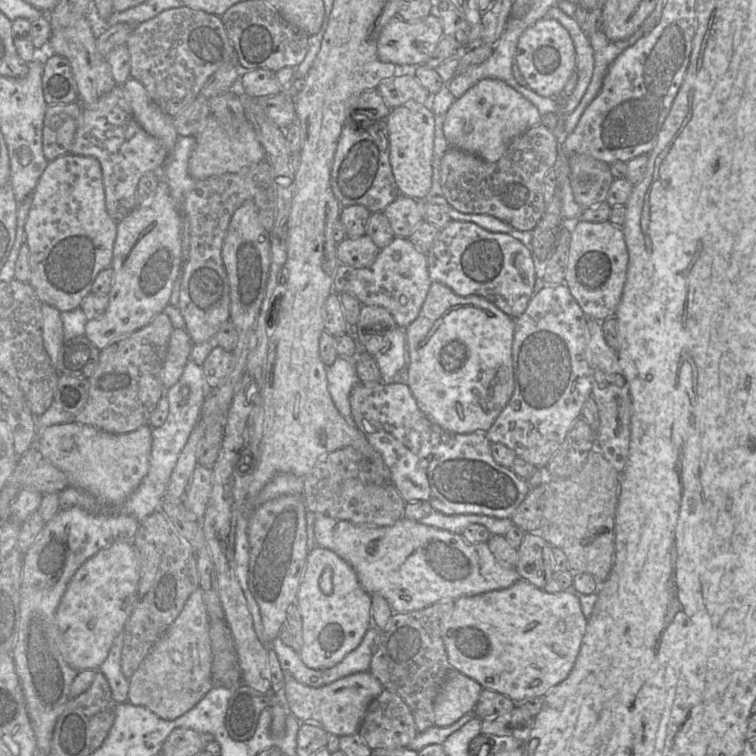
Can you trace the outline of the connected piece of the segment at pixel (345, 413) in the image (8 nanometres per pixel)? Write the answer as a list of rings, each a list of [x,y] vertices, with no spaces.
[[[338,355],[335,362],[327,367],[327,381],[336,408],[349,424],[355,424],[349,403],[350,391],[359,382],[354,359]]]

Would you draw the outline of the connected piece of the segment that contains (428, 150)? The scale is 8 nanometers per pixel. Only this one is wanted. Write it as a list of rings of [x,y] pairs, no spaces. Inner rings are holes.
[[[405,103],[392,108],[385,118],[389,138],[389,159],[400,194],[424,200],[432,185],[432,160],[434,149],[434,113],[429,105]]]

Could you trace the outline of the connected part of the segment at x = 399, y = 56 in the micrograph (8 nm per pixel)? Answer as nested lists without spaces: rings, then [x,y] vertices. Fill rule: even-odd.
[[[433,6],[430,15],[414,22],[394,16],[378,38],[378,57],[395,65],[425,64],[443,35],[442,22]]]

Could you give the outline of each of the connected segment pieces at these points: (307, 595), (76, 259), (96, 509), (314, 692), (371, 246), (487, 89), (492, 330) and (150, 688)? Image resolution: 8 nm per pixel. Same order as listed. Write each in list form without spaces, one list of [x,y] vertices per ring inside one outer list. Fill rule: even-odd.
[[[318,545],[308,553],[305,571],[296,595],[296,604],[302,617],[303,645],[299,656],[311,669],[329,669],[342,661],[361,643],[372,622],[371,595],[361,586],[352,566],[332,550]],[[326,568],[332,569],[333,589],[330,594],[325,594],[320,589],[320,578]]]
[[[66,153],[52,161],[49,161],[45,170],[41,174],[36,187],[32,193],[32,201],[29,207],[27,220],[24,226],[25,243],[29,249],[29,281],[28,283],[35,291],[38,299],[43,304],[55,307],[58,311],[71,311],[80,308],[82,300],[90,293],[92,283],[96,276],[104,269],[111,267],[113,245],[116,238],[117,223],[108,215],[105,205],[105,194],[102,183],[102,173],[99,162],[89,156],[74,155]]]
[[[190,355],[178,382],[165,391],[169,403],[168,417],[163,425],[152,428],[149,470],[138,488],[124,502],[111,503],[99,499],[78,487],[68,486],[58,493],[60,509],[80,507],[96,515],[129,515],[136,518],[139,523],[143,522],[155,510],[160,509],[171,473],[192,430],[200,419],[205,397],[212,389],[206,382],[204,370],[194,362]],[[184,385],[190,389],[188,398],[184,398],[180,392]]]
[[[369,671],[354,673],[318,688],[306,686],[292,676],[284,675],[282,700],[288,712],[301,723],[318,724],[328,734],[341,737],[358,733],[368,706],[382,690],[380,681]]]
[[[367,234],[356,238],[346,237],[337,246],[340,264],[346,264],[354,268],[368,267],[379,252],[380,249]]]
[[[485,78],[456,99],[445,113],[443,132],[450,147],[475,154],[487,162],[496,162],[508,144],[527,129],[541,124],[534,104],[499,79]]]
[[[432,282],[419,315],[404,330],[409,352],[408,387],[421,412],[448,432],[487,432],[514,391],[514,329],[515,319],[484,297],[463,297],[442,283]]]
[[[198,587],[187,599],[178,617],[153,646],[129,679],[128,701],[133,705],[148,708],[163,720],[173,721],[192,709],[212,687],[212,648],[209,634],[209,617],[203,591]],[[172,651],[179,651],[181,653],[182,662],[180,664],[176,664],[172,660]]]

